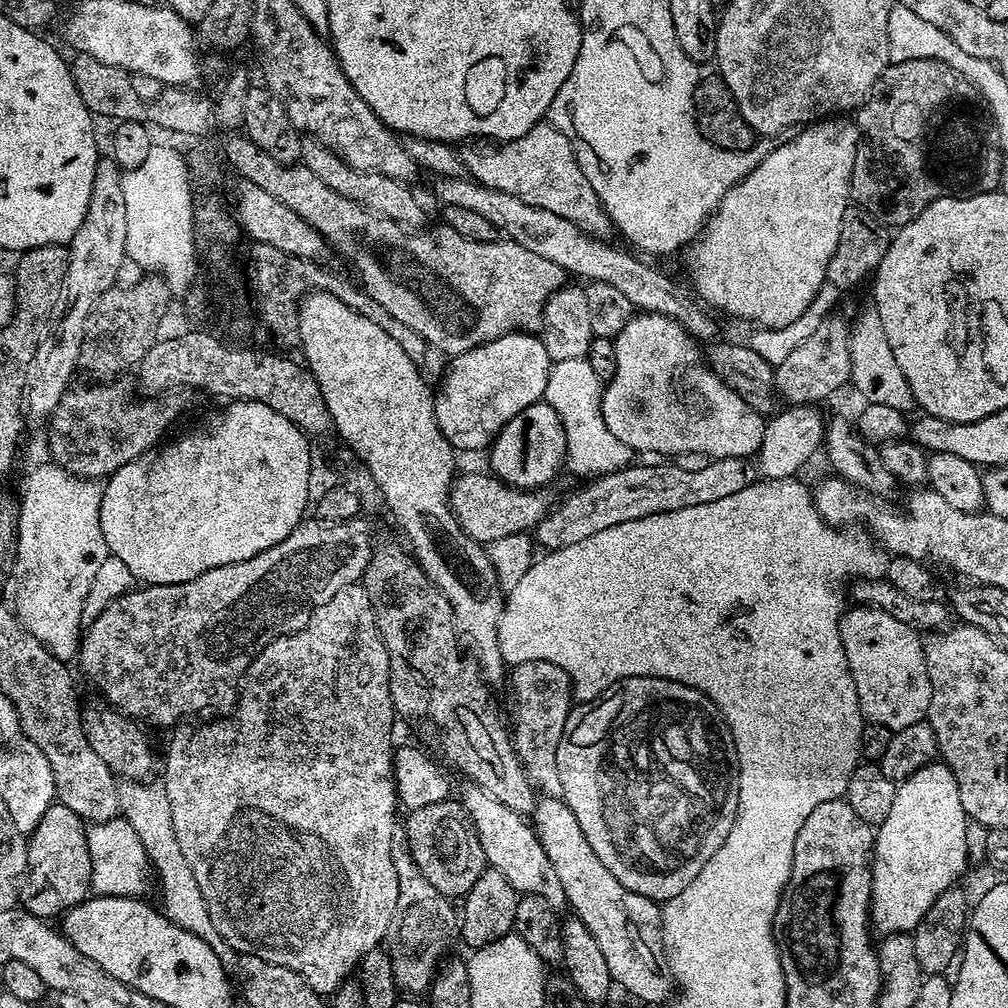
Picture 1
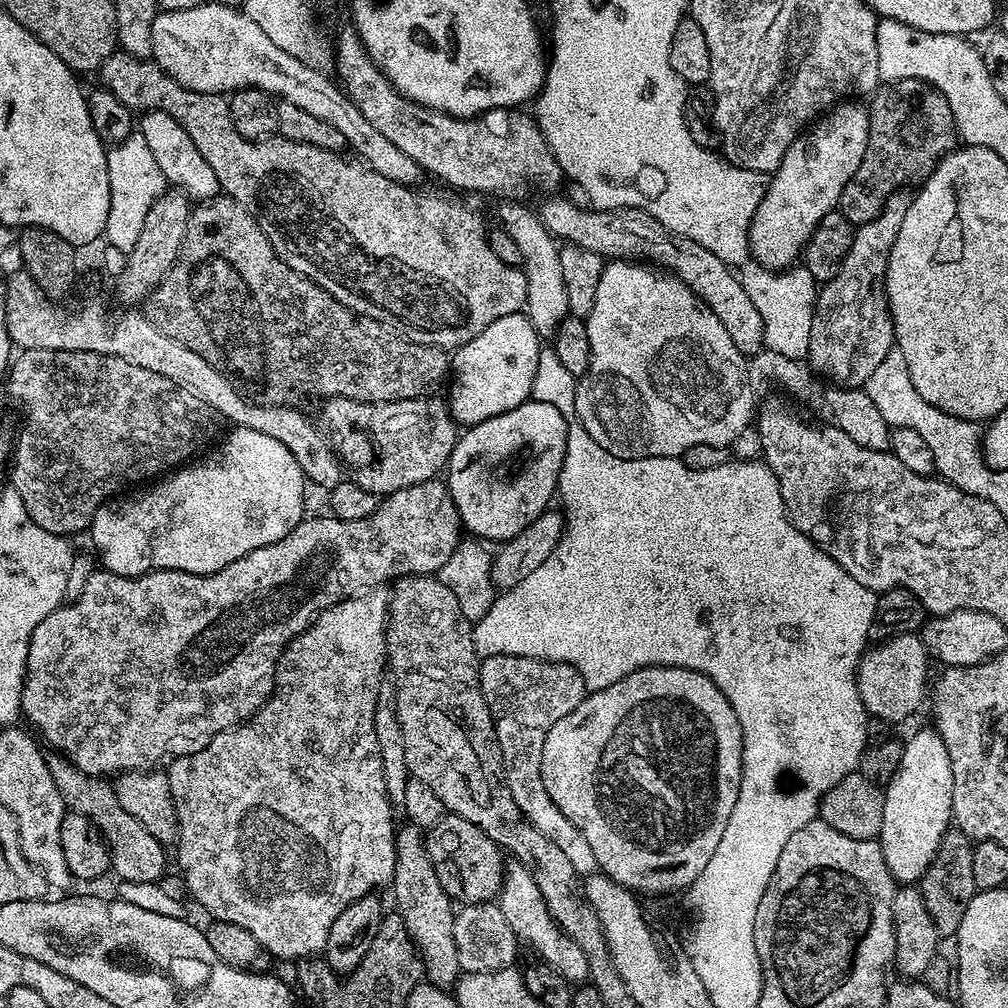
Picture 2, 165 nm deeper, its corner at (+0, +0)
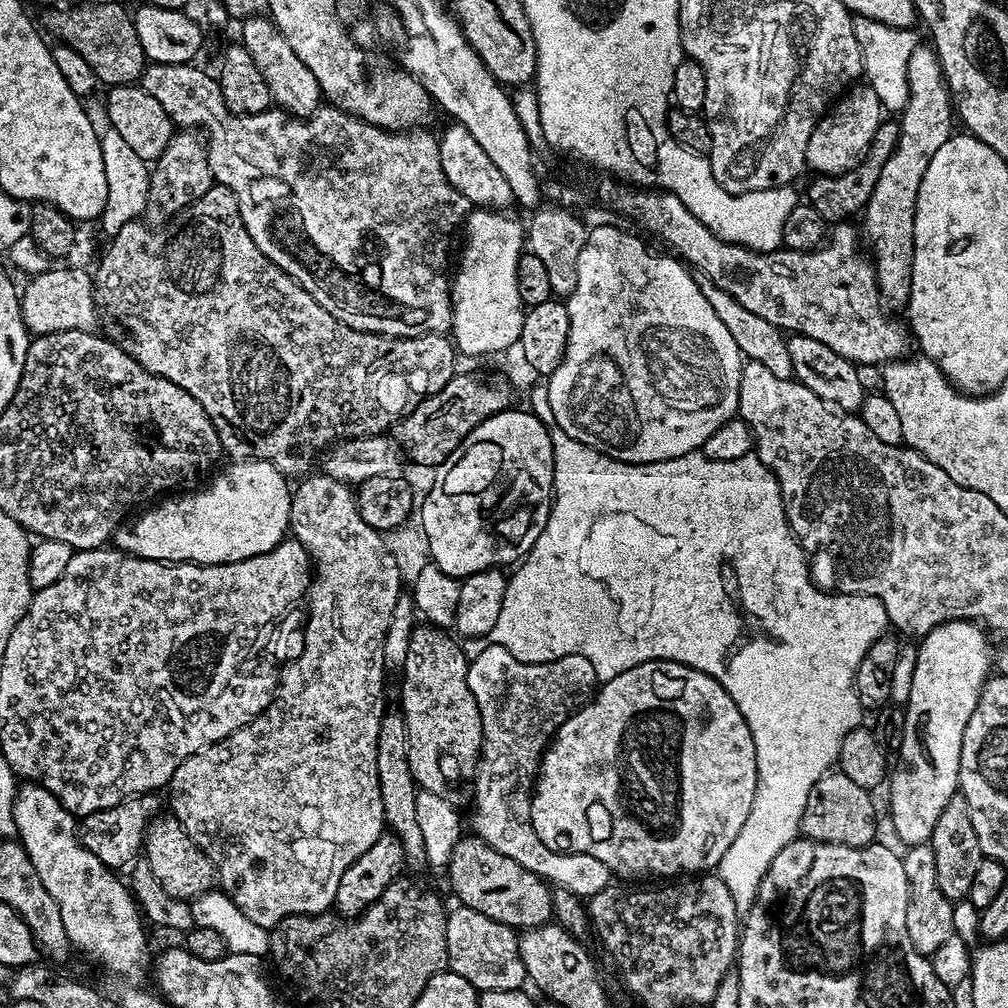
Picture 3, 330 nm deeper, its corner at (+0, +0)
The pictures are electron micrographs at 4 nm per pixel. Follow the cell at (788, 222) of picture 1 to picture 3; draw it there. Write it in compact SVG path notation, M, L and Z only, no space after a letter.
M860 82L855 86L849 87L829 107L828 111L820 117L820 121L814 126L814 130L806 142L807 167L809 169L813 168L813 173L825 176L838 176L841 172L849 172L859 162L860 157L867 153L870 142L874 138L878 126L882 123L882 116L880 115L882 115L880 99L878 98L878 94L874 94L874 90L868 83Z

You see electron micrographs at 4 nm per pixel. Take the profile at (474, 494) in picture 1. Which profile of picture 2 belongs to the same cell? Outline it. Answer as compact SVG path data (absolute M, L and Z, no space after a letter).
M440 478L391 492L377 503L374 514L366 518L339 520L331 514L323 515L316 516L313 520L311 518L301 520L298 526L294 526L294 530L290 530L290 534L286 534L286 538L270 546L262 546L238 558L238 562L230 562L230 566L222 566L222 570L205 576L165 568L148 572L144 576L119 576L107 570L90 573L85 578L76 601L73 604L65 602L46 618L42 618L42 622L38 622L30 638L28 670L24 674L24 689L20 699L23 719L25 721L28 719L36 727L35 735L45 745L48 743L50 747L57 748L76 767L73 769L85 776L112 778L121 772L152 770L157 767L156 760L162 759L163 756L175 758L194 754L226 729L252 719L260 711L260 707L268 701L273 688L276 687L276 667L284 653L276 650L278 644L287 647L288 643L300 635L325 608L347 600L349 596L375 589L372 588L375 584L387 585L401 576L431 576L439 573L440 568L446 566L446 562L450 562L462 540L460 515L450 498L447 483Z

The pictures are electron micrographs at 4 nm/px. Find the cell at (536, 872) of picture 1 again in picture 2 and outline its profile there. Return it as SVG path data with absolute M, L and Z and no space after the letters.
M509 859L504 866L504 881L500 887L498 903L506 922L510 922L510 930L514 930L517 941L521 945L529 944L536 951L539 959L547 962L562 978L570 982L584 982L588 980L588 963L586 954L578 947L578 942L570 938L554 922L542 894L538 890L538 882L534 882L532 872L526 870L524 864Z

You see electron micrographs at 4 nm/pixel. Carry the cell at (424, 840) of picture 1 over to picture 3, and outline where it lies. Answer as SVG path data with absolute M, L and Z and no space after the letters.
M461 835L450 854L446 875L463 907L478 910L478 914L486 914L486 918L494 918L494 922L502 922L508 928L541 928L553 919L553 889L541 876L514 862L514 858L498 854L481 836Z

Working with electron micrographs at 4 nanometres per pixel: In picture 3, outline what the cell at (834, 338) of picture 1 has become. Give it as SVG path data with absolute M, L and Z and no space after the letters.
M917 46L910 54L910 62L906 66L908 79L908 100L898 116L900 133L886 162L882 166L882 174L878 174L878 182L874 182L874 194L870 194L868 205L864 207L862 219L862 240L870 253L872 267L876 270L876 282L880 285L880 298L889 309L907 309L910 298L910 282L914 266L914 214L918 202L918 186L922 186L922 178L926 174L926 166L934 159L934 154L942 146L942 142L954 135L954 104L951 100L944 74L940 69L940 60L936 51L930 46Z

